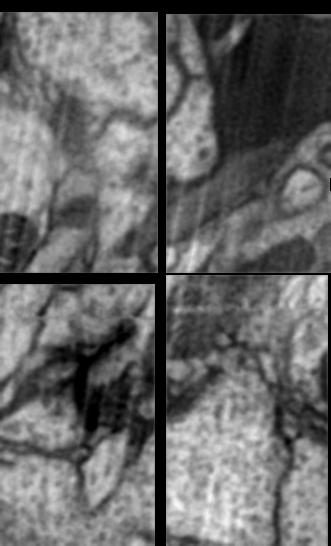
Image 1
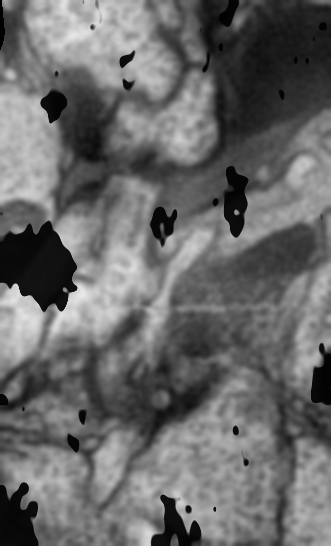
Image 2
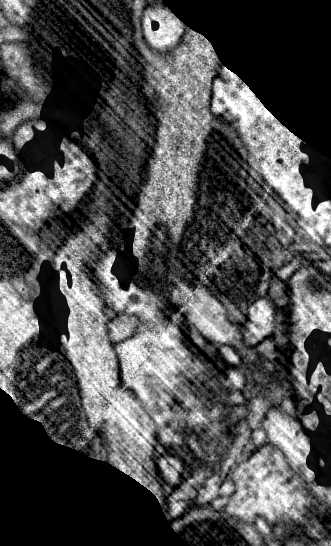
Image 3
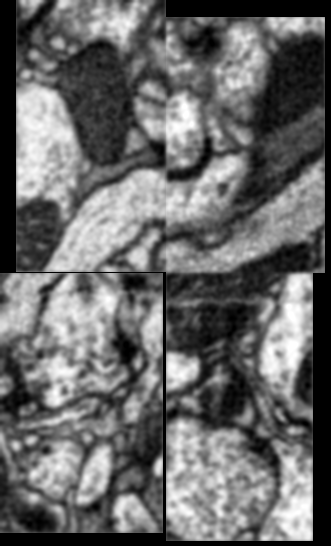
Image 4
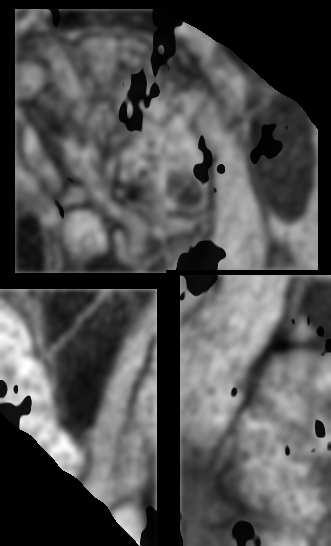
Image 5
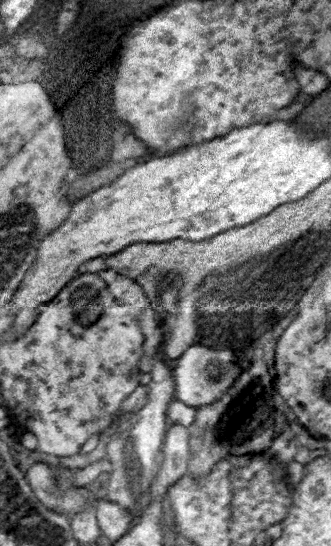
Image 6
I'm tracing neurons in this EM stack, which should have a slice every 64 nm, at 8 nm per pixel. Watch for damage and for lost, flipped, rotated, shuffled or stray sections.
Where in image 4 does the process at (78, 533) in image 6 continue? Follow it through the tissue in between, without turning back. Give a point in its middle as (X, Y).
(95, 480)

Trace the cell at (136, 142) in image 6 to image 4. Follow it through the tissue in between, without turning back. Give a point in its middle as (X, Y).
(136, 142)

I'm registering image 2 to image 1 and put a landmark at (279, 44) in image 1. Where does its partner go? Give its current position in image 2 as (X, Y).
(280, 30)

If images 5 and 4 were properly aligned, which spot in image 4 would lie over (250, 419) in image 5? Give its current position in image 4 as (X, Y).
(216, 140)

